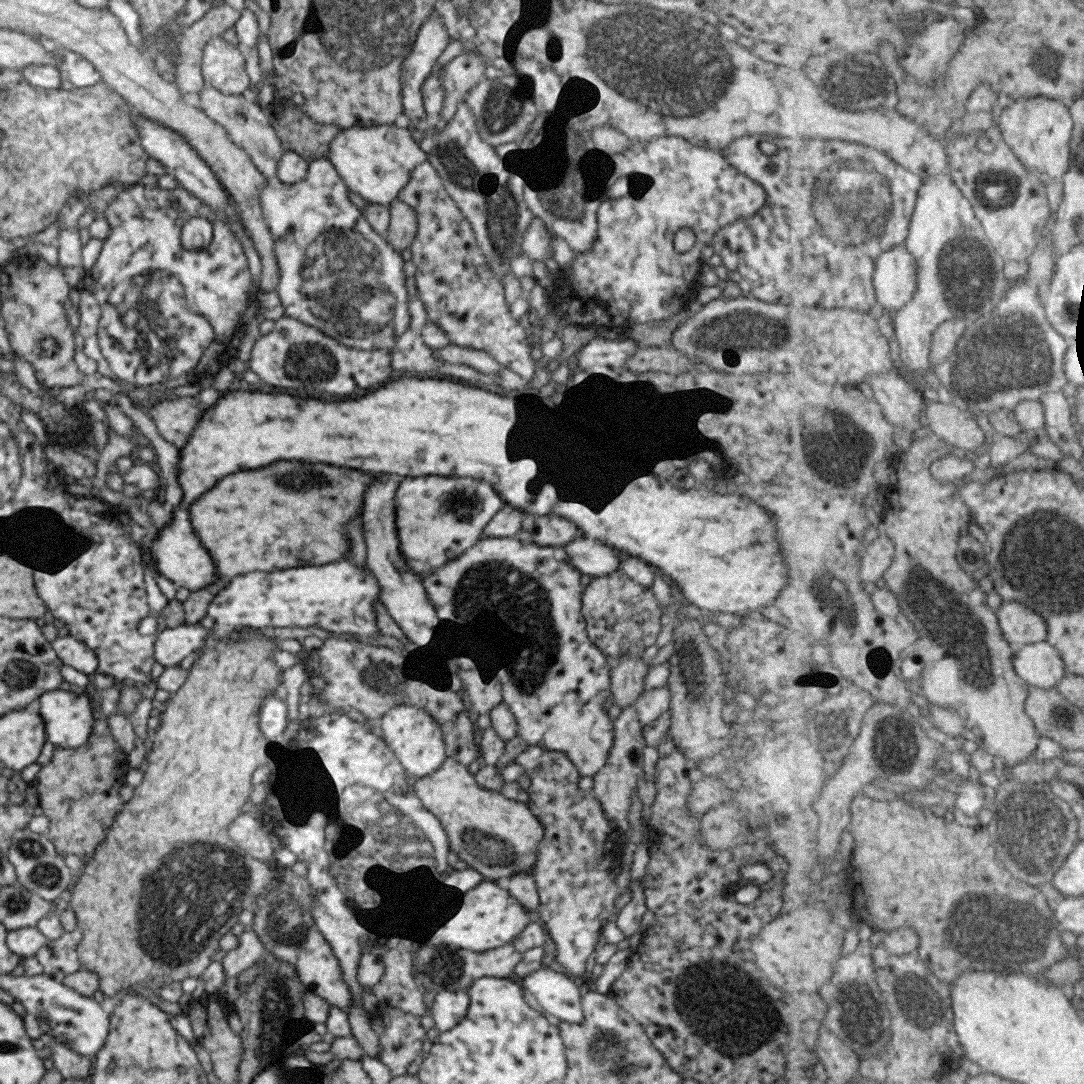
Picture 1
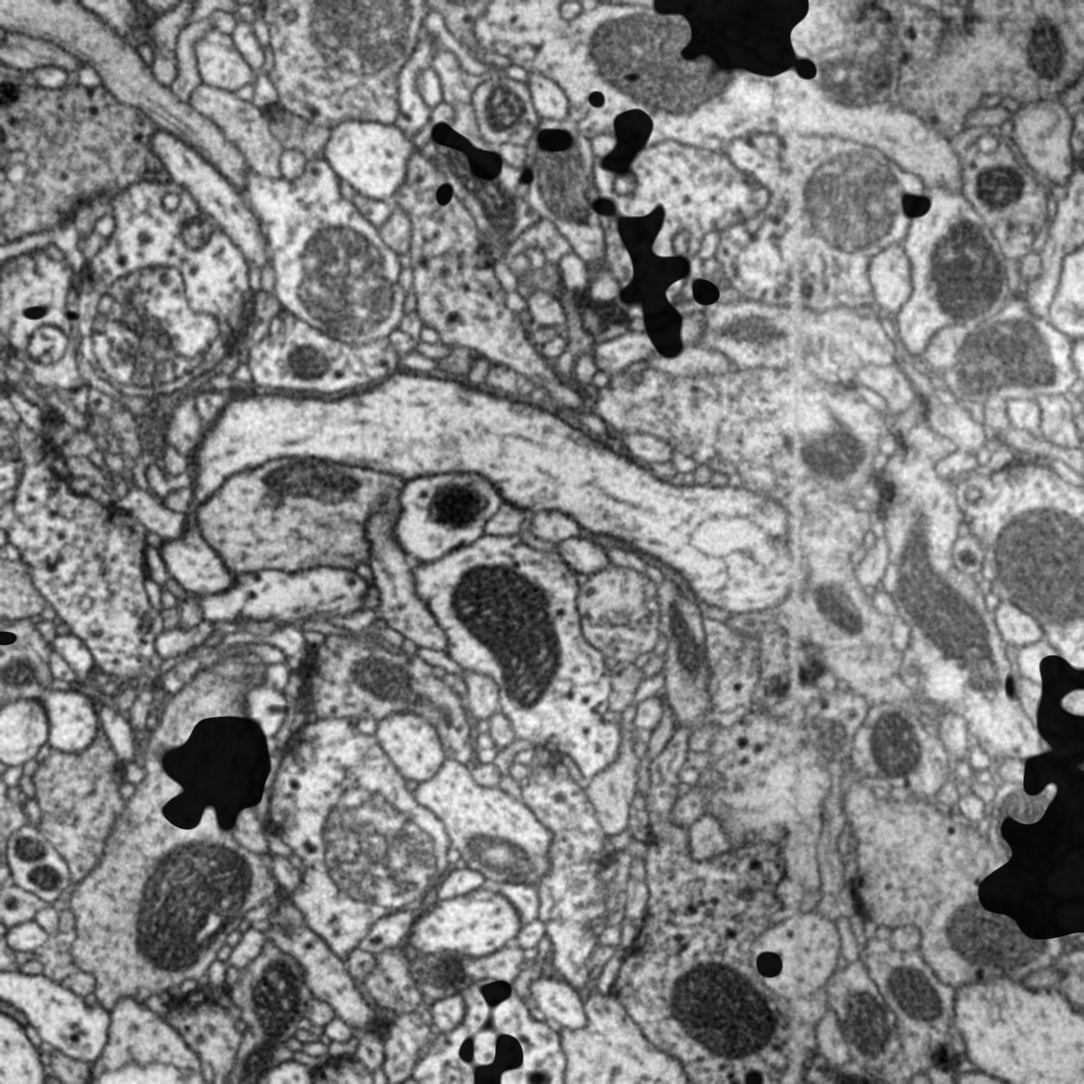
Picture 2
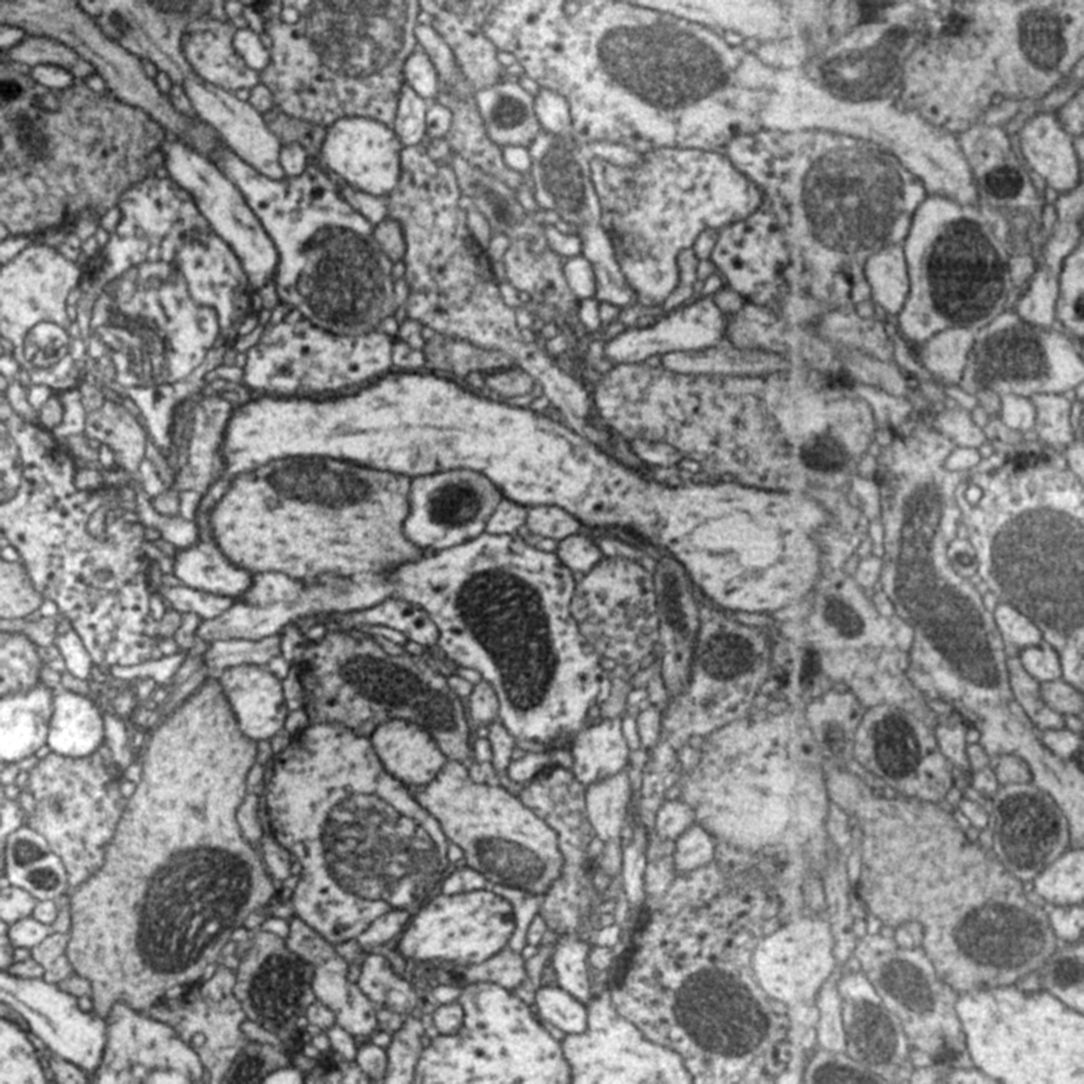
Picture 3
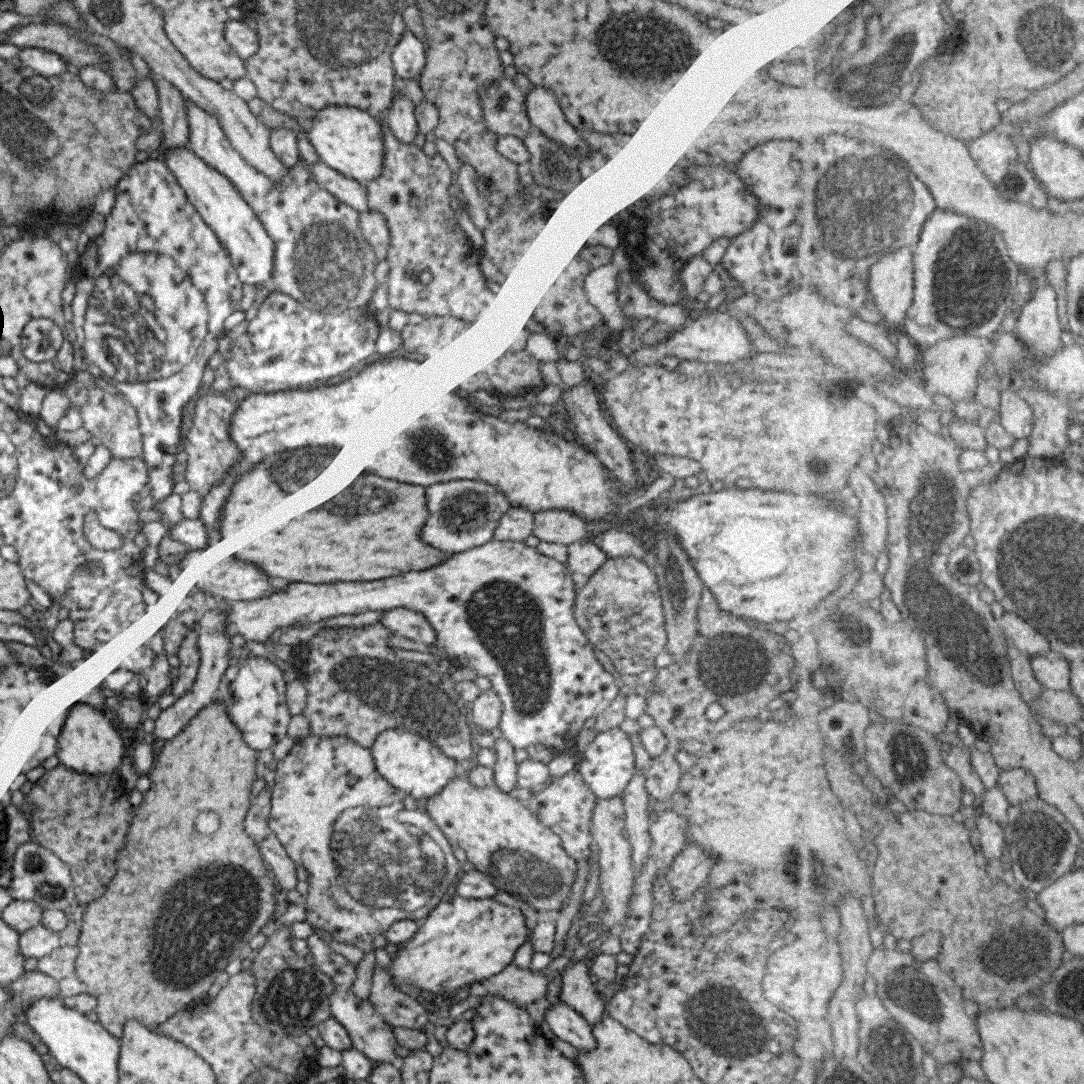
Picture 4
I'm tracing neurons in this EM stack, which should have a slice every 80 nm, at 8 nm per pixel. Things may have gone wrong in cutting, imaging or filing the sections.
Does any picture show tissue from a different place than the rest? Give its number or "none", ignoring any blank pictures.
none

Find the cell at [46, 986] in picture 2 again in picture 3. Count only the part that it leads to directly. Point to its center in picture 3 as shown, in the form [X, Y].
[80, 1037]

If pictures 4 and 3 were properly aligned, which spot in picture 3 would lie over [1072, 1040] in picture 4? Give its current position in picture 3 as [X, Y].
[1057, 1024]

